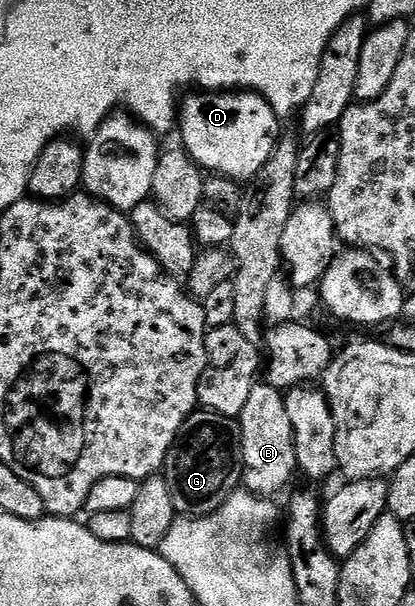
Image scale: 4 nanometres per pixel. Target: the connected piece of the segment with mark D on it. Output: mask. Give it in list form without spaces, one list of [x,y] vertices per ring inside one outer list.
[[[192,91],[189,92],[178,105],[178,133],[180,129],[180,137],[184,140],[184,142],[182,142],[184,152],[190,155],[190,159],[194,164],[200,166],[205,174],[228,177],[230,180],[237,183],[251,183],[251,181],[262,171],[262,167],[266,167],[270,155],[274,155],[276,145],[280,142],[282,136],[280,125],[282,125],[282,118],[276,114],[274,107],[270,107],[270,103],[266,103],[260,94],[251,91]]]

